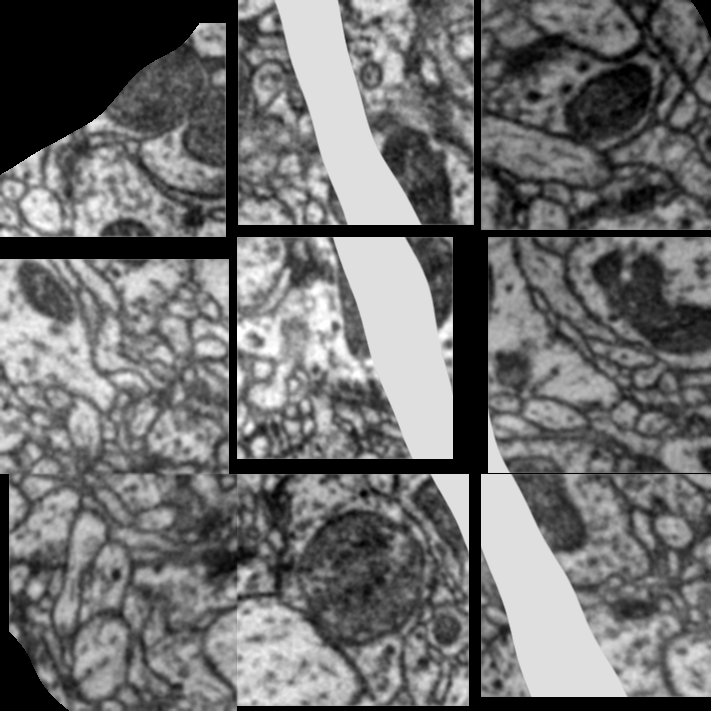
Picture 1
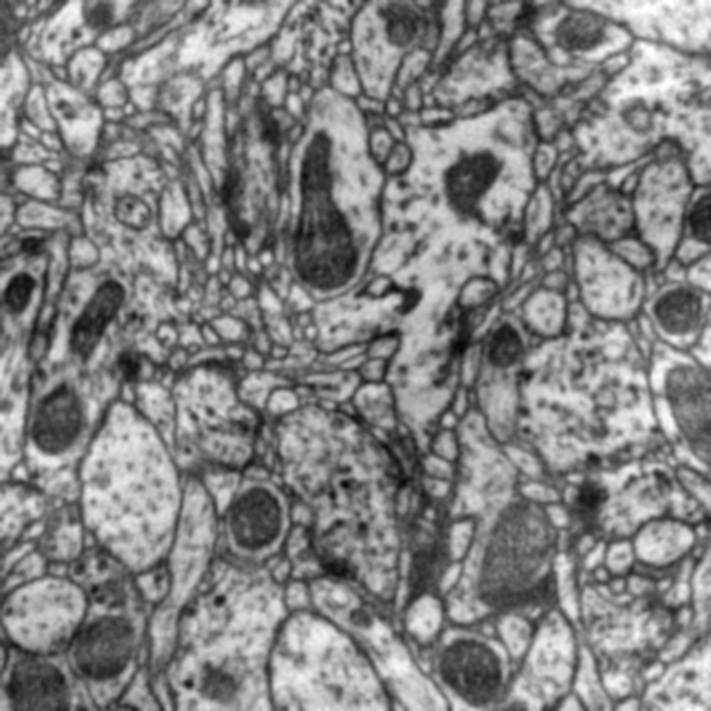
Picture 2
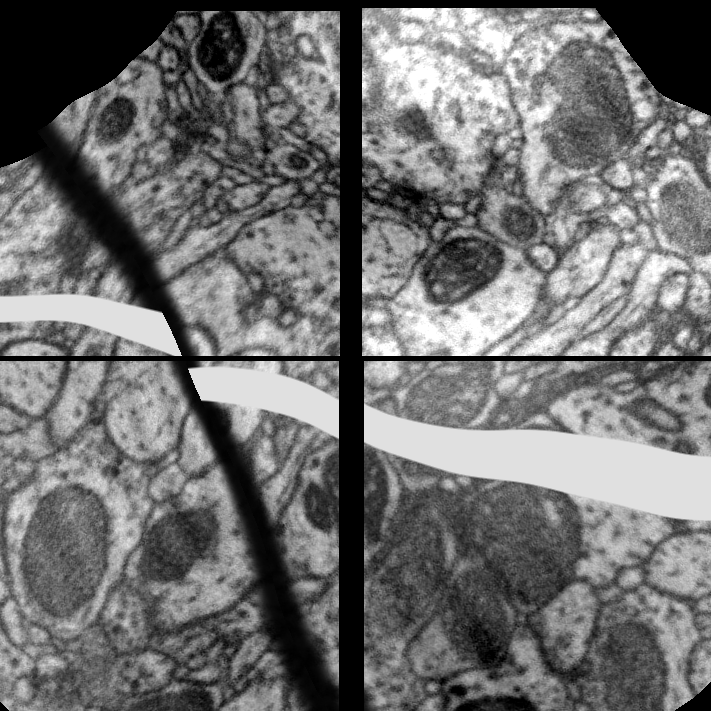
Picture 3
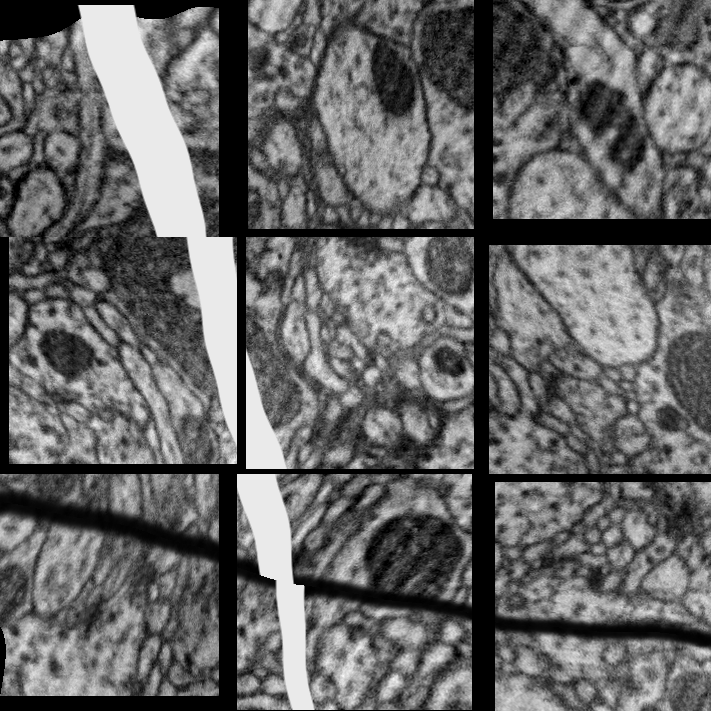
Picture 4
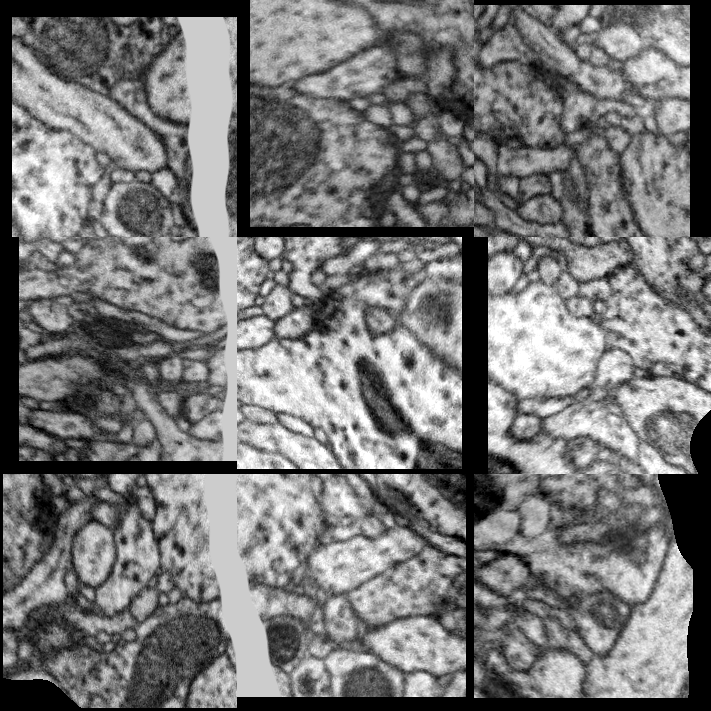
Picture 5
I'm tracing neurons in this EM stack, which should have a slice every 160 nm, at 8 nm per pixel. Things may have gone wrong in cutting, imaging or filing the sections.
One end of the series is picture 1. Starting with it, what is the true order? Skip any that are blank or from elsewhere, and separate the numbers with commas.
1, 5, 2, 4, 3

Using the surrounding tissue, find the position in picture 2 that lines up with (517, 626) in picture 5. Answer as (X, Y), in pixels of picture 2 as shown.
(628, 94)

